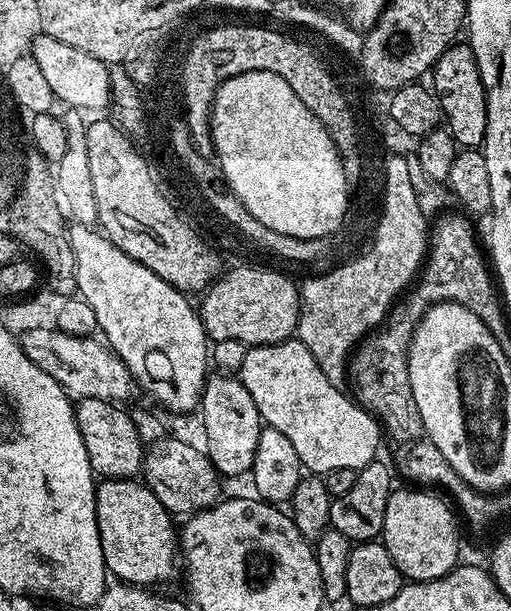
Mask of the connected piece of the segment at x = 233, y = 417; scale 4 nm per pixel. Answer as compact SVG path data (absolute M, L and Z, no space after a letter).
M231 374L208 375L203 385L203 436L207 439L205 451L213 466L219 471L220 477L243 476L250 473L253 458L257 454L257 438L265 426L259 419L259 411L249 398L249 390L240 380Z

